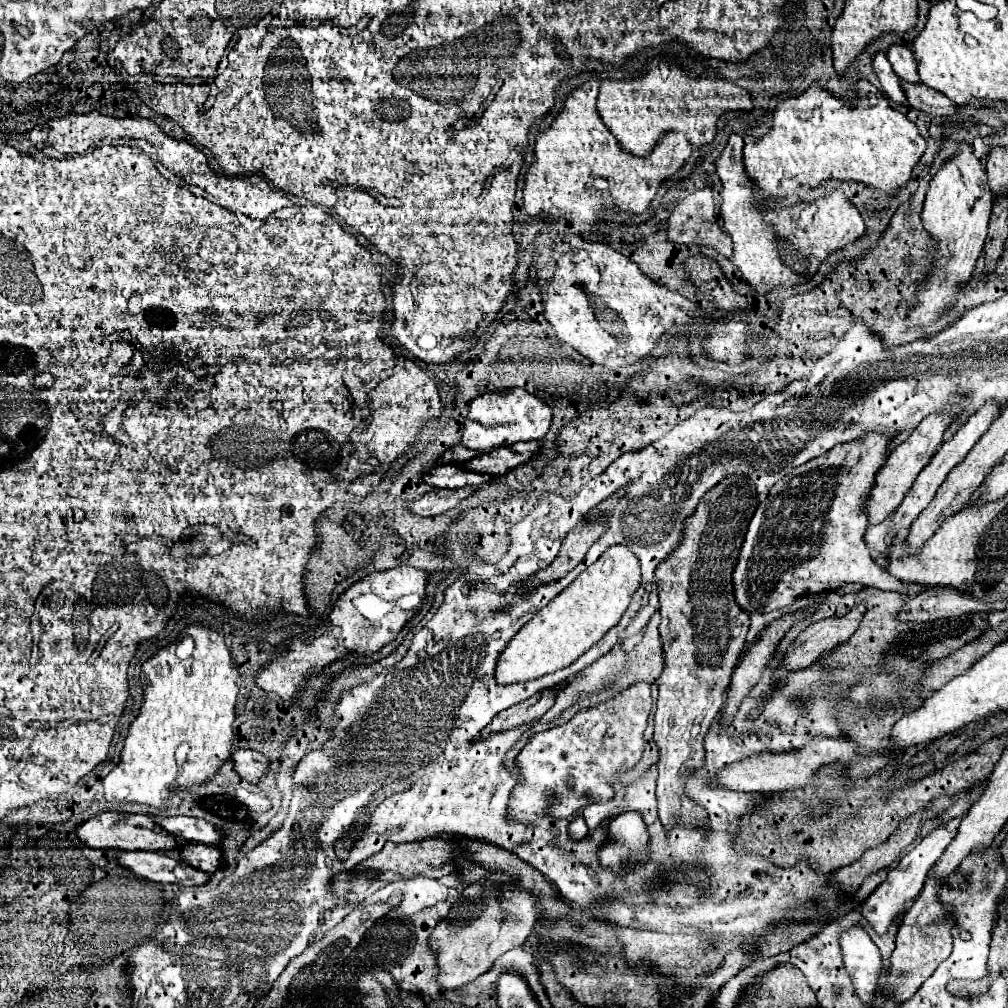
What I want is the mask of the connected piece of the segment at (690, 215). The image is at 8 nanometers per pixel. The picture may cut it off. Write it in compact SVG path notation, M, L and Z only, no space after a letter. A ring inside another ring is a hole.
M710 188L692 192L678 202L668 220L668 236L672 236L672 240L682 240L682 244L712 246L727 258L733 254L730 236L718 226Z

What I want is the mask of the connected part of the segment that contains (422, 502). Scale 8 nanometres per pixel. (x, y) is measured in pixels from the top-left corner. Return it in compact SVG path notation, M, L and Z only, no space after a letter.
M458 488L458 490L432 490L430 494L424 494L420 500L416 500L414 504L410 504L410 510L420 514L420 516L438 516L438 514L446 514L448 510L456 508L462 500L466 500L468 496L472 496L476 492L476 488Z

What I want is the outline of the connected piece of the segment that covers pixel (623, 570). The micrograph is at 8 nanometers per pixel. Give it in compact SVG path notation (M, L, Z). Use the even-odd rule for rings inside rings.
M626 546L608 548L600 560L588 566L586 572L576 578L576 582L572 582L564 592L556 596L556 600L548 604L548 608L542 608L526 626L518 630L518 634L510 640L498 658L496 682L524 682L570 666L592 644L596 644L616 624L616 620L622 618L638 586L638 558ZM606 558L610 558L612 564L606 564Z

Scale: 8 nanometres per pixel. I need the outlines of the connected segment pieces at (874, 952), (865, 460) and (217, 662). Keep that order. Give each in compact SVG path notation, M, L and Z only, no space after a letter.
M854 926L844 932L840 938L840 946L844 954L844 968L848 970L860 1000L870 1002L878 992L876 984L884 972L878 948L862 926Z
M868 434L860 442L834 446L772 486L748 524L740 564L732 574L736 602L744 612L770 614L792 606L804 596L836 592L848 584L898 592L908 592L914 586L880 570L862 542L868 526L864 506L888 448L890 440L884 434Z
M188 626L181 640L162 648L156 656L144 662L144 704L140 716L132 722L128 738L122 748L120 764L104 778L104 798L108 802L136 802L148 804L158 810L178 808L192 786L210 782L224 762L230 760L232 748L232 722L236 704L236 678L238 670L232 662L230 650L224 644L222 634Z

